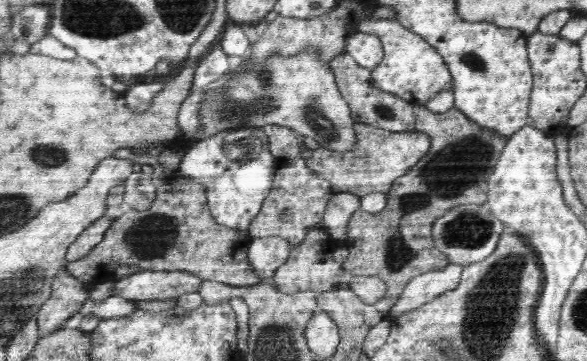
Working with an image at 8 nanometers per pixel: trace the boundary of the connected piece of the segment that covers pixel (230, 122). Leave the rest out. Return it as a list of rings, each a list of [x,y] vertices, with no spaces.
[[[307,48],[295,57],[273,54],[271,59],[257,65],[241,59],[235,70],[203,88],[206,98],[198,107],[200,128],[193,141],[210,139],[219,132],[239,128],[278,125],[297,132],[303,138],[312,138],[323,148],[352,149],[357,142],[355,123],[338,90],[332,60],[322,60],[323,49]]]

